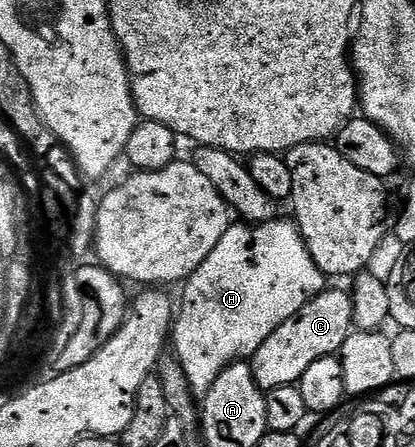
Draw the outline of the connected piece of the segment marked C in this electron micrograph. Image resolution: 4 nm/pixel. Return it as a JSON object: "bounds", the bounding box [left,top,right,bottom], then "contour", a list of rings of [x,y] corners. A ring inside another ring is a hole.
{"bounds":[249,287,353,391],"contour":[[[328,287],[318,293],[293,319],[285,319],[265,343],[250,358],[249,364],[259,388],[266,391],[299,382],[307,368],[317,359],[334,357],[342,349],[345,339],[353,332],[353,303],[346,288]]]}

